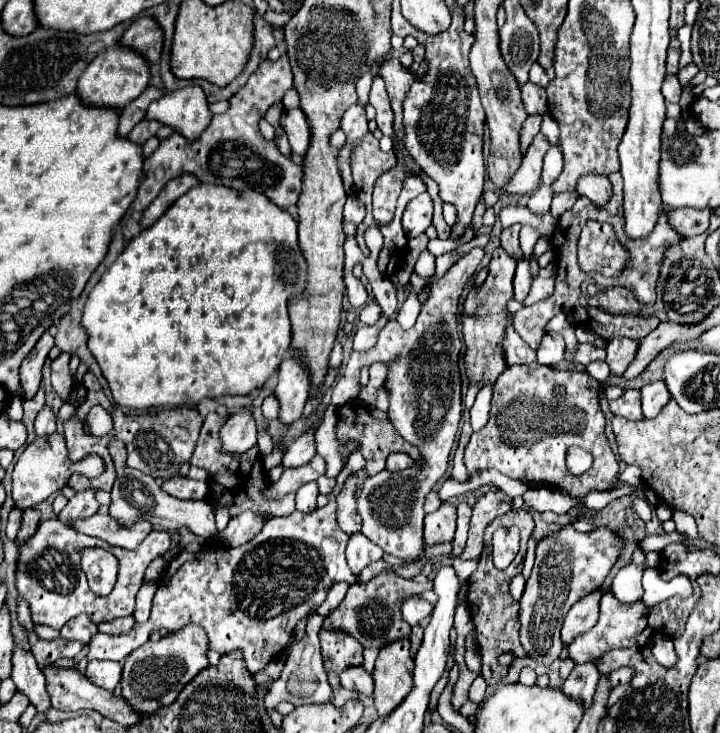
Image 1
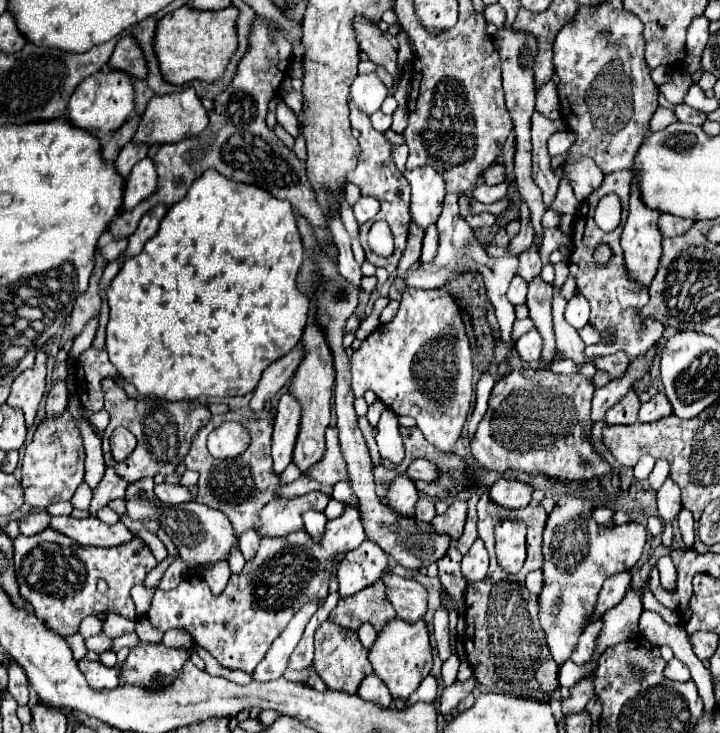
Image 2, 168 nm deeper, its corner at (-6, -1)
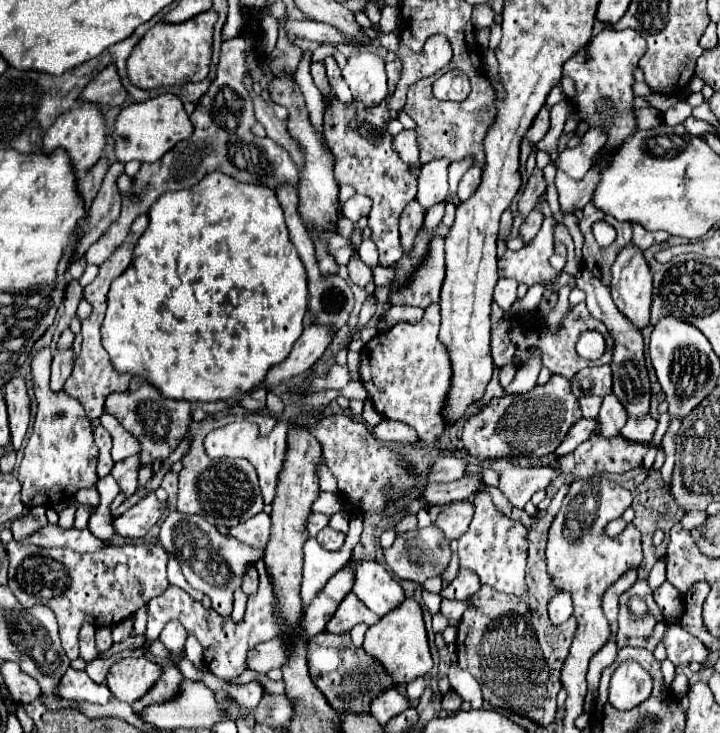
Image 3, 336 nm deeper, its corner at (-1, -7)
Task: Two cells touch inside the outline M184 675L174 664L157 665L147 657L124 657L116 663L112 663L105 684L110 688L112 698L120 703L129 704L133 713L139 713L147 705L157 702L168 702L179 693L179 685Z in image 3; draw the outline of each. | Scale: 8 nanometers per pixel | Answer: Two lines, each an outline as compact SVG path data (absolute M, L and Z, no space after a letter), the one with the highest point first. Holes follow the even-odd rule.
M124 657L112 663L105 684L110 688L112 698L119 700L120 703L131 705L154 686L154 683L160 679L160 675L162 675L162 666L153 663L147 657Z
M164 664L162 666L162 675L160 679L154 683L154 686L143 695L139 697L138 701L131 704L133 713L139 713L147 705L152 705L157 702L168 702L179 693L179 685L182 683L184 675L174 664Z

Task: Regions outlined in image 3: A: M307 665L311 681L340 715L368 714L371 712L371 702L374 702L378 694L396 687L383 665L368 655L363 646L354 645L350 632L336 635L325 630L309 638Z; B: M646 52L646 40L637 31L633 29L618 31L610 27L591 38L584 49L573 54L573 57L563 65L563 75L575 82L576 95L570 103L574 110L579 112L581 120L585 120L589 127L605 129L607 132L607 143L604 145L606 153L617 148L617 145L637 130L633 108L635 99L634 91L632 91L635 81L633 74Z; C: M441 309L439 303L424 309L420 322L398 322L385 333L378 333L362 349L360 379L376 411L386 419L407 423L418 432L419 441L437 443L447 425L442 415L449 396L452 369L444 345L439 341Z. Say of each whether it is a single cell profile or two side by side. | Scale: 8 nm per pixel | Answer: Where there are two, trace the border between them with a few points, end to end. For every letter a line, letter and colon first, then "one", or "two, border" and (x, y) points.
A: one
B: one
C: one

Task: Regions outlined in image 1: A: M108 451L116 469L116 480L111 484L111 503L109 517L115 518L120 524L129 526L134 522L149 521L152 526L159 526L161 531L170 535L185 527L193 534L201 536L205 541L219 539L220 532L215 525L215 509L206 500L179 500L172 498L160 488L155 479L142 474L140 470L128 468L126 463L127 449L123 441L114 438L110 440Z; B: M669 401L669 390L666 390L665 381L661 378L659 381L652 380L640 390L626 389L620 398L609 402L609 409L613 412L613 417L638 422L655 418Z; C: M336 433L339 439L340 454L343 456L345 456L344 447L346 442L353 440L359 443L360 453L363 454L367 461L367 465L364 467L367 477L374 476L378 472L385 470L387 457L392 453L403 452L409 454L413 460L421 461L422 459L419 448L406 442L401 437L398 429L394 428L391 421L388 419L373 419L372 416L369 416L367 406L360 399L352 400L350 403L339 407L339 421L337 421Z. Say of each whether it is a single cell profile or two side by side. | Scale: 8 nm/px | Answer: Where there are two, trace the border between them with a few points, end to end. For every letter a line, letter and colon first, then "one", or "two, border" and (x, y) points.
A: one
B: two, border (640, 390), (640, 404), (644, 418)
C: one

